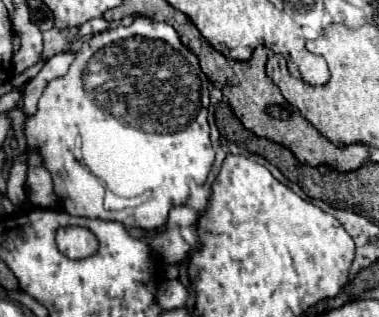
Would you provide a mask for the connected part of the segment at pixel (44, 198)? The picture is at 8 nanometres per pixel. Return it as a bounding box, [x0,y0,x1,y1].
[27,148,57,208]

